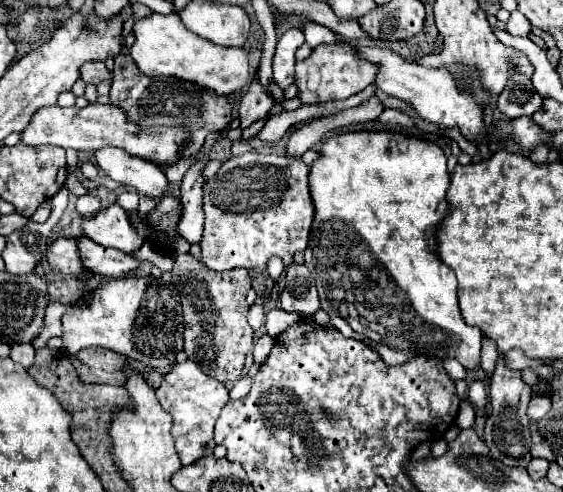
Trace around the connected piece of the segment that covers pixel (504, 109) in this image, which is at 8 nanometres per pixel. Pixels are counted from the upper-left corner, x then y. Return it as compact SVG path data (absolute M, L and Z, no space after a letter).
M513 69L503 93L497 99L497 109L509 117L533 117L543 107L543 97L535 91L533 83L529 77Z

